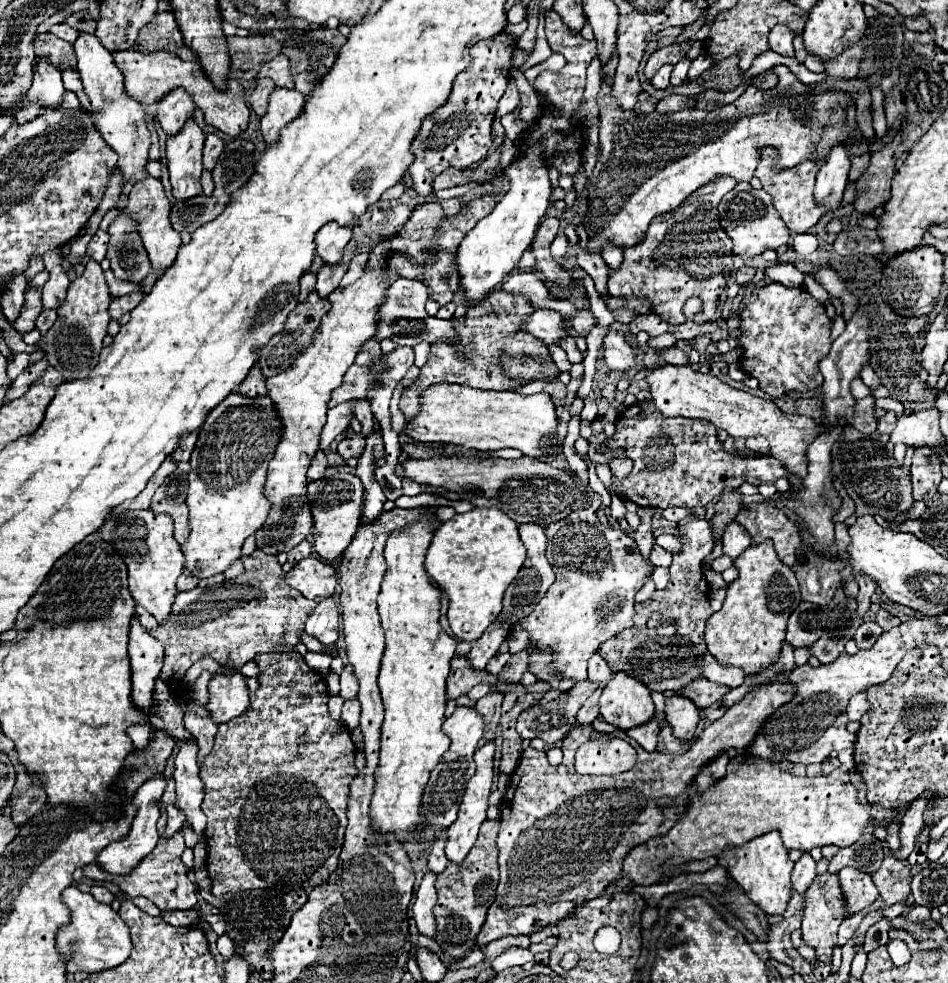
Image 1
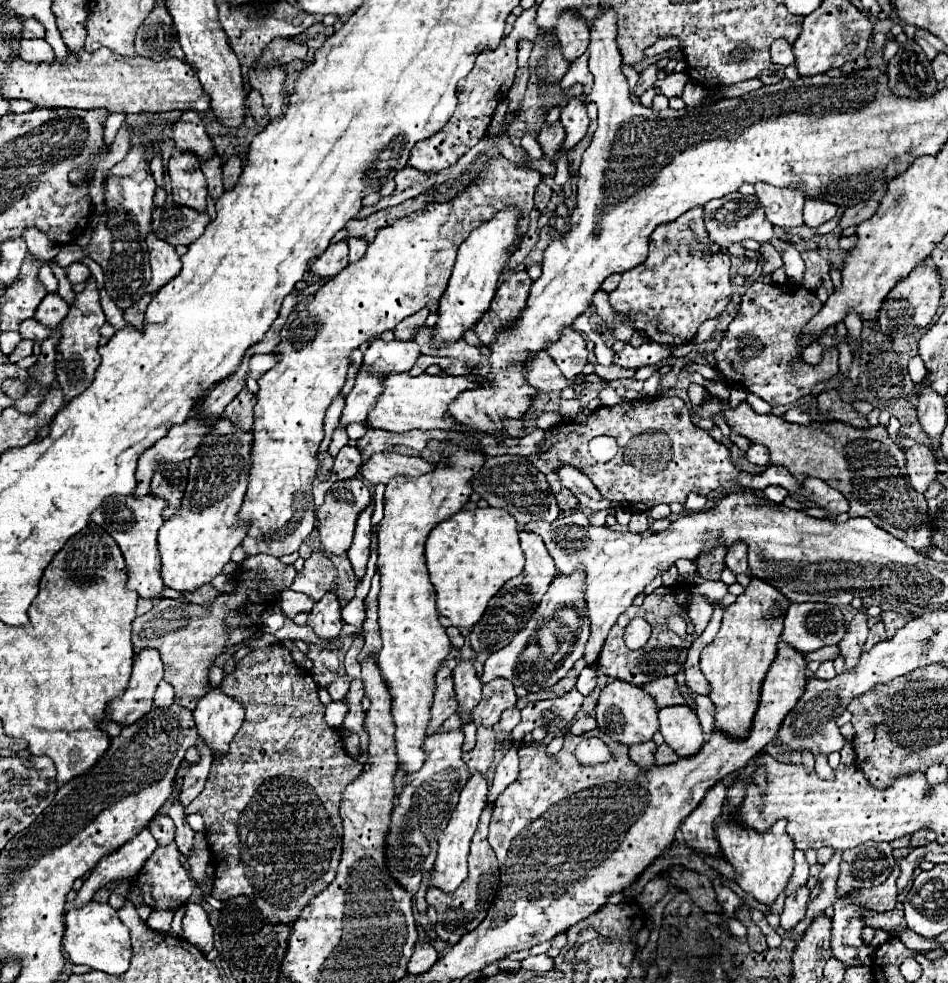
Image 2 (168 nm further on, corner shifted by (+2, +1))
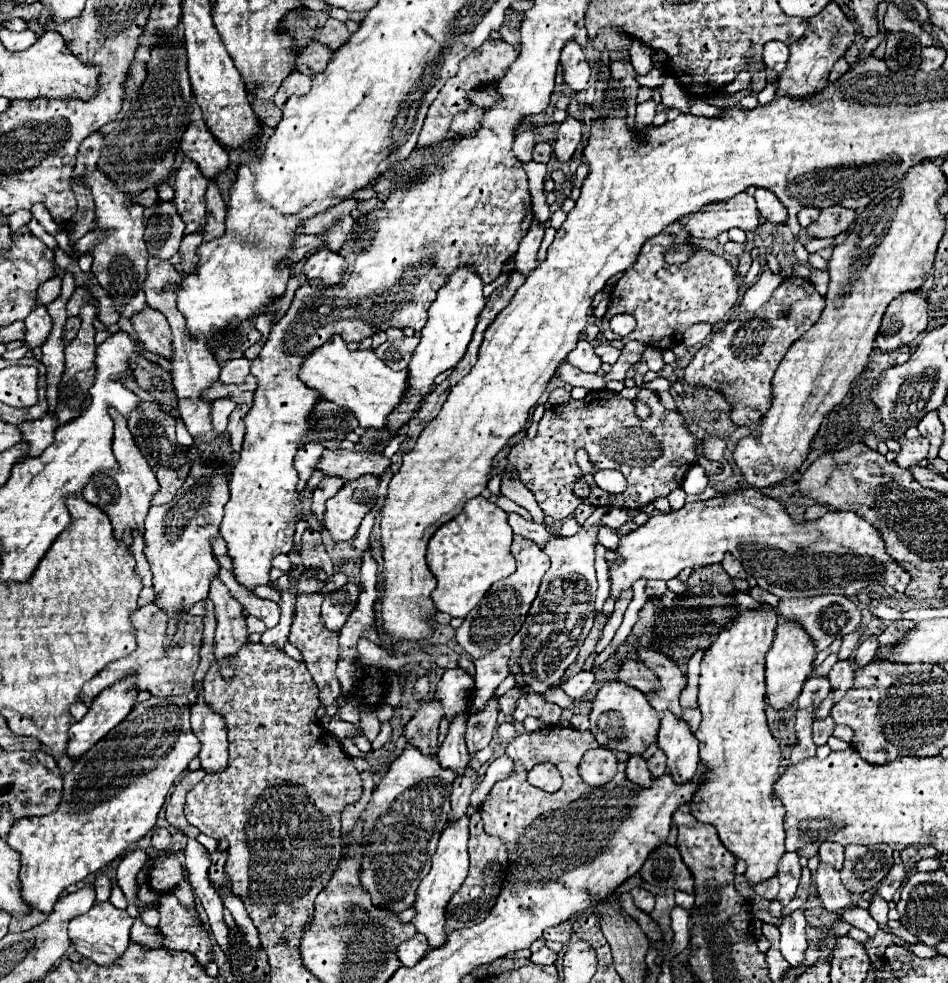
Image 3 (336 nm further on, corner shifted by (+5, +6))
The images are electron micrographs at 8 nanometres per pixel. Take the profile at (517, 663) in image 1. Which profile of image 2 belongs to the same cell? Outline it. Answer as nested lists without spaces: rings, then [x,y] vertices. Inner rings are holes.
[[[498,679],[490,681],[482,689],[482,701],[472,711],[472,721],[476,727],[494,727],[500,721],[500,715],[516,705],[518,697],[514,693],[514,685],[510,681]]]

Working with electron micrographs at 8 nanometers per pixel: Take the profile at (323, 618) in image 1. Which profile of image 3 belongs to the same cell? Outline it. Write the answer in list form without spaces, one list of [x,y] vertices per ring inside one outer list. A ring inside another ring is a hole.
[[[345,584],[339,592],[331,592],[325,596],[323,606],[321,606],[321,618],[325,626],[333,632],[339,632],[357,604],[359,596],[359,586],[357,584]]]

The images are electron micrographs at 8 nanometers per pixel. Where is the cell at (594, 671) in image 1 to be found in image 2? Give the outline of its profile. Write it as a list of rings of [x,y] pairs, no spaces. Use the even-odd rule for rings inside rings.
[[[584,667],[582,673],[578,675],[576,689],[578,689],[582,695],[590,695],[594,687],[596,687],[596,671],[594,671],[594,667]]]

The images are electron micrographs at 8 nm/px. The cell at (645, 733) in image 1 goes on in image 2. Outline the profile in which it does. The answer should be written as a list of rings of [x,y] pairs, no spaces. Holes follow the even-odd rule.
[[[646,741],[646,743],[640,743],[640,745],[632,745],[632,747],[628,749],[628,753],[630,753],[630,759],[632,759],[640,769],[644,769],[644,771],[648,771],[650,767],[656,765],[656,761],[654,761],[654,753],[656,753],[654,741]]]

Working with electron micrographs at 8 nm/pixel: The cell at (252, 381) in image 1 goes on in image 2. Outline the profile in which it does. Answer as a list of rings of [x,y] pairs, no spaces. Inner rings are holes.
[[[242,389],[236,399],[224,409],[224,417],[228,421],[232,421],[232,425],[236,425],[236,429],[244,429],[250,431],[252,429],[252,409],[256,403],[256,395],[252,395],[250,391]]]

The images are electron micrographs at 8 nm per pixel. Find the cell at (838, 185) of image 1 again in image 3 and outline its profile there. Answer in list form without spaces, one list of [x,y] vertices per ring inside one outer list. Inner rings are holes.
[[[801,208],[801,212],[797,214],[801,228],[807,228],[811,222],[815,222],[819,218],[819,214],[821,214],[821,210],[817,210],[817,208]]]

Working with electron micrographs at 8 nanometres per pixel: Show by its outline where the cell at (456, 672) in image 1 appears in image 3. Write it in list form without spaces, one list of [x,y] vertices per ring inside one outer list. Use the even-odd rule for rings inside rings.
[[[435,698],[425,700],[419,704],[415,716],[407,722],[403,734],[407,736],[409,744],[417,744],[425,754],[437,754],[439,740],[437,728],[443,718],[443,704]]]

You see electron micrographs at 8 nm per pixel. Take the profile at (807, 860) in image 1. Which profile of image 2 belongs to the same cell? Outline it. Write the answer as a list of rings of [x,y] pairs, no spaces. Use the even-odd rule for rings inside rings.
[[[800,887],[796,893],[786,897],[786,905],[780,915],[780,925],[784,931],[790,933],[804,919],[806,907],[808,907],[808,897],[810,897],[810,893],[806,887]]]

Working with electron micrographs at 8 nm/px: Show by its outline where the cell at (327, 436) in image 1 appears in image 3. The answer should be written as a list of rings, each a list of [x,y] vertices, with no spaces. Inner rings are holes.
[[[399,338],[399,340],[387,340],[373,352],[381,360],[411,360],[415,348],[419,344],[419,338]]]

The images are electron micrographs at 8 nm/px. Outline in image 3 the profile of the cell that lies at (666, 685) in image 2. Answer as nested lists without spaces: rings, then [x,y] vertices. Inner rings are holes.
[[[627,660],[617,670],[617,678],[633,688],[639,688],[643,694],[653,694],[659,690],[659,678],[639,660]]]

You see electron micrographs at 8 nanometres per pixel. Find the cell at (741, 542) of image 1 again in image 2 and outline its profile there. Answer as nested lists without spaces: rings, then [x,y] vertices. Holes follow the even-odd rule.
[[[736,543],[736,545],[728,547],[726,567],[736,575],[748,573],[748,559],[746,559],[746,545],[744,543]]]

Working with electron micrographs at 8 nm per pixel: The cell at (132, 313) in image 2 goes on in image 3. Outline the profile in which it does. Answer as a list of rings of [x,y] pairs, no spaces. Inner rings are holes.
[[[145,306],[141,312],[131,316],[131,324],[137,332],[137,338],[145,344],[145,350],[169,358],[169,324],[161,312]]]

